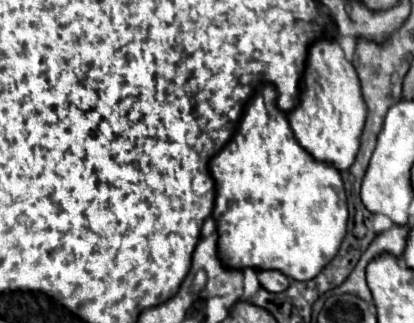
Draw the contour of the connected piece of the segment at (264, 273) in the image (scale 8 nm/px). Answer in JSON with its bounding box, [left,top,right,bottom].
[258,270,290,292]

